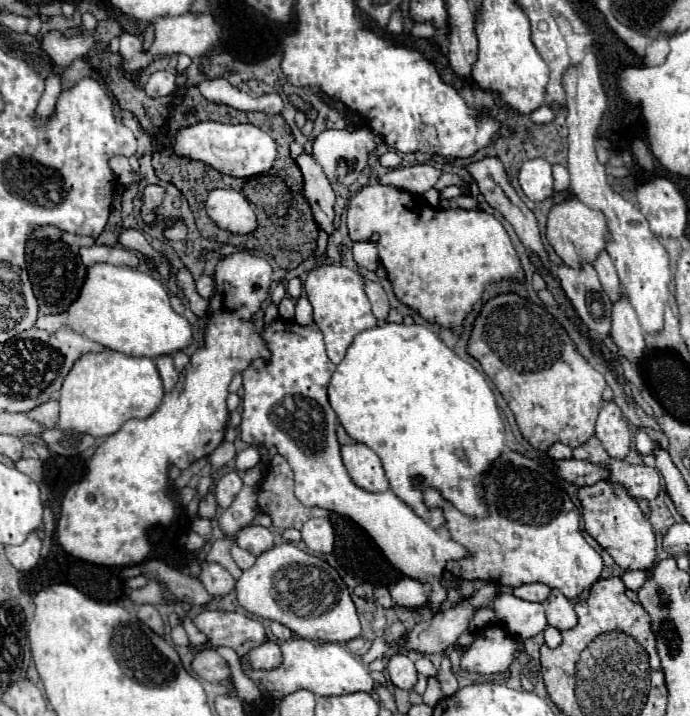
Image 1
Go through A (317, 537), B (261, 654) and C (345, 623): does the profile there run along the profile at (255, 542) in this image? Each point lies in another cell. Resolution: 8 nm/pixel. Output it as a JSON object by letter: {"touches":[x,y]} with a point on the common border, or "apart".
{"A":"apart","B":"apart","C":{"touches":[265,551]}}

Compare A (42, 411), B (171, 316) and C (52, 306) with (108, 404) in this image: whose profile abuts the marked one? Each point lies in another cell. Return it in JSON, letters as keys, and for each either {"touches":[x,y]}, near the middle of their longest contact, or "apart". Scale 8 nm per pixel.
{"A":{"touches":[58,412]},"B":{"touches":[128,354]},"C":"apart"}

